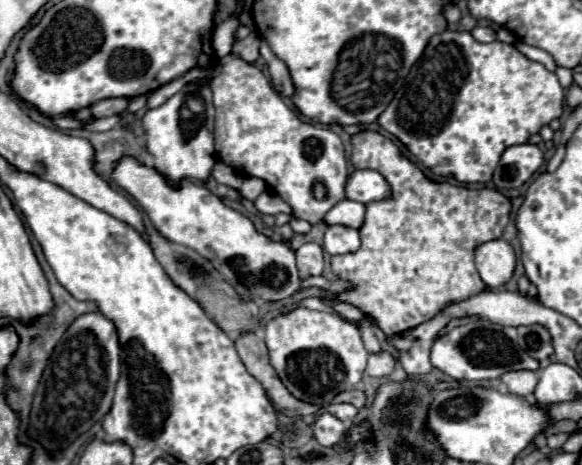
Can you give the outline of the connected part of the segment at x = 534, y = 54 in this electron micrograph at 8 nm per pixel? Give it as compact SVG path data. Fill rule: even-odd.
M517 41L515 43L515 49L519 51L519 53L523 53L527 59L531 59L531 61L537 61L537 63L543 63L549 71L555 71L555 61L553 61L553 57L549 57L549 53L545 53L543 49L539 49L539 47L531 47L531 45L527 45L527 43L523 43L523 41Z

